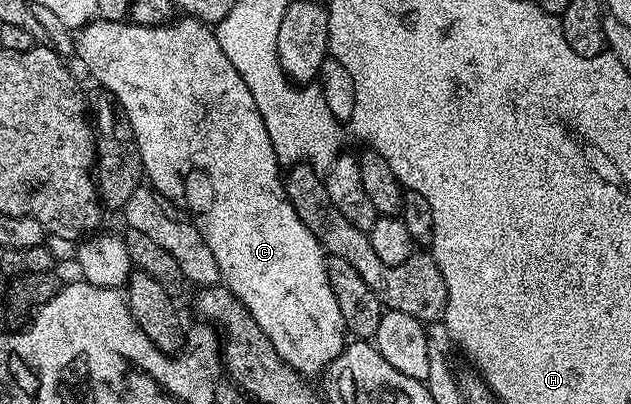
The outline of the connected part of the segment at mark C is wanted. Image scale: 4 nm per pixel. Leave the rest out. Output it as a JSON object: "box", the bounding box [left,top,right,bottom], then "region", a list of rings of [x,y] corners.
{"box":[77,16,348,376],"region":[[[190,16],[176,17],[175,21],[165,26],[137,26],[130,21],[105,22],[92,20],[82,27],[77,34],[77,58],[83,61],[83,66],[120,102],[121,113],[131,126],[130,137],[135,138],[137,152],[143,161],[143,173],[152,190],[168,203],[176,202],[184,206],[193,219],[195,226],[201,232],[205,244],[209,244],[209,252],[213,252],[213,260],[217,260],[217,268],[222,285],[243,301],[243,307],[261,324],[261,332],[269,336],[273,348],[277,348],[277,356],[285,360],[297,373],[304,376],[322,375],[332,360],[334,360],[345,345],[348,337],[347,326],[343,323],[341,308],[337,308],[337,296],[333,296],[333,288],[327,279],[327,258],[323,246],[301,224],[291,201],[287,199],[285,174],[281,169],[279,157],[273,152],[273,140],[269,140],[269,132],[265,128],[265,120],[261,112],[257,112],[257,100],[253,100],[253,92],[241,80],[241,72],[229,64],[229,56],[221,52],[221,44],[217,40],[215,30],[208,23],[201,22]]]}

